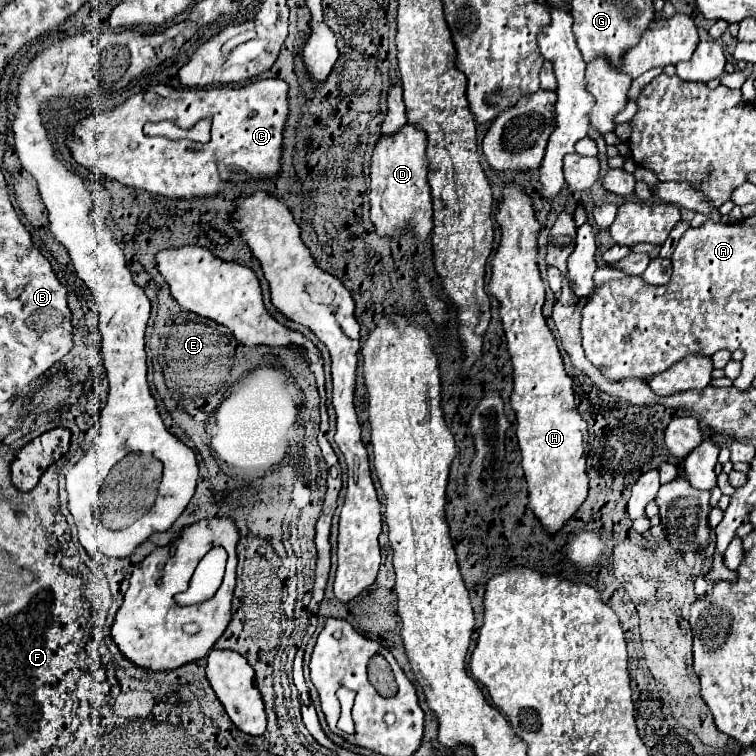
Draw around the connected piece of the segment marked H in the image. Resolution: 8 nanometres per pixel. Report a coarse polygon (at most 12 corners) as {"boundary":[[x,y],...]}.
{"boundary":[[496,213],[490,291],[514,367],[528,505],[550,533],[588,493],[588,423],[542,317],[540,225]]}

